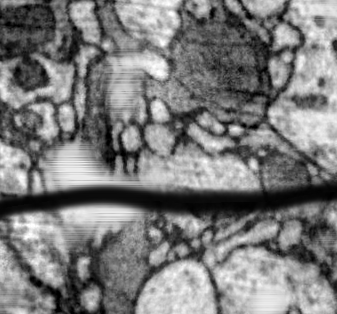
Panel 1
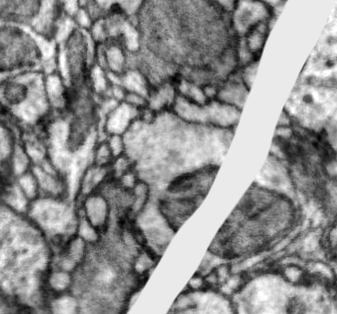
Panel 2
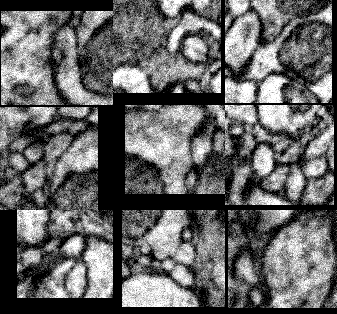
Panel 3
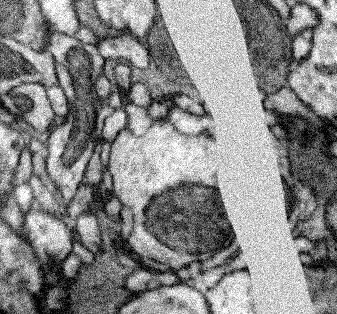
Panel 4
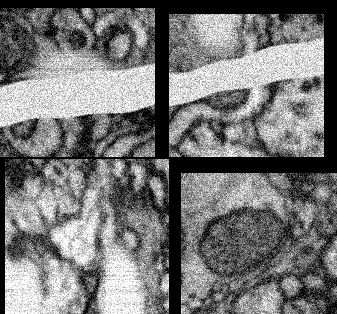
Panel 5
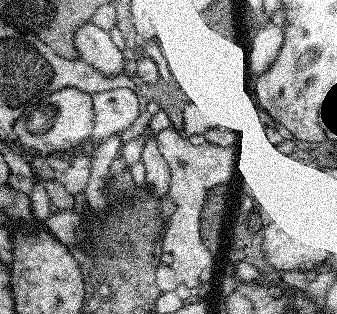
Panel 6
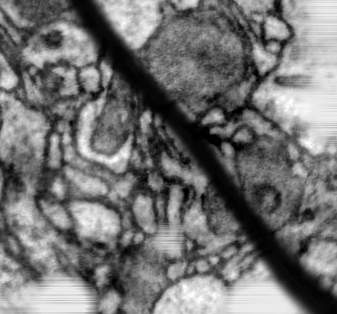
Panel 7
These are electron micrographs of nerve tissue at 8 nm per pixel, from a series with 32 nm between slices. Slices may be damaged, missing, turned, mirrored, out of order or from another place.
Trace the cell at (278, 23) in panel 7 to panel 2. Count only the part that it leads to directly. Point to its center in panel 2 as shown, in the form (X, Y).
(252, 11)

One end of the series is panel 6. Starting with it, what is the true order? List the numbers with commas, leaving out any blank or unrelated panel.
6, 3, 5, 2, 4, 1, 7

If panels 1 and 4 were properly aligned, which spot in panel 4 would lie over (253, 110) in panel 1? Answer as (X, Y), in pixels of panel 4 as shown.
(277, 77)

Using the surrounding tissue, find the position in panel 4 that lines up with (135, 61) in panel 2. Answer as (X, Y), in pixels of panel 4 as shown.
(142, 77)

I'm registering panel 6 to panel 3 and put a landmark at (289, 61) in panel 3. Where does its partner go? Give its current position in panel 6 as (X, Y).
(43, 82)

